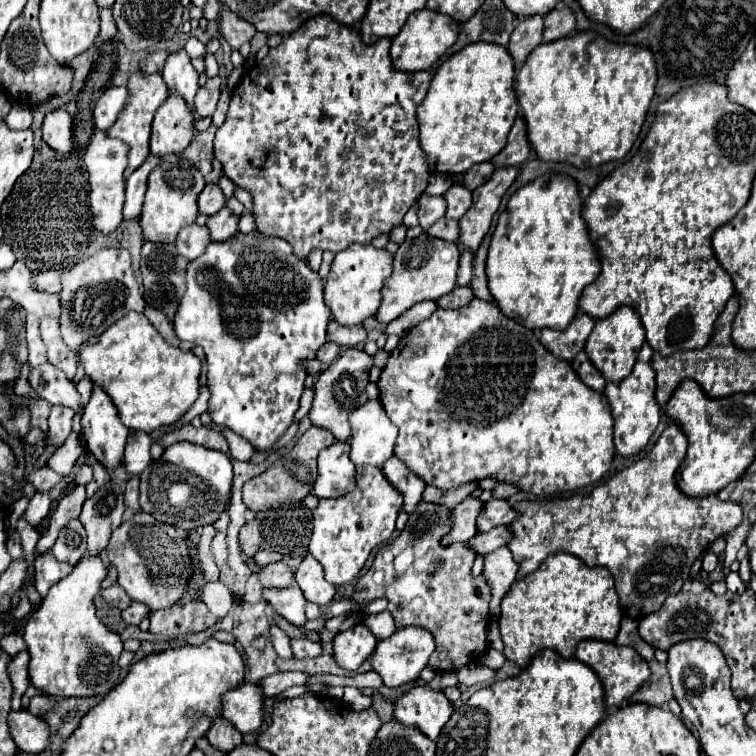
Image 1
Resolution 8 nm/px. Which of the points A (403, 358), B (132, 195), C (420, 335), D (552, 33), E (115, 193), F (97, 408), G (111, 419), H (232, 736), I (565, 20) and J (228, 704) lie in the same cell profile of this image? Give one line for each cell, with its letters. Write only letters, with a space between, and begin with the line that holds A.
A C
B
D I
E
F G
H
J

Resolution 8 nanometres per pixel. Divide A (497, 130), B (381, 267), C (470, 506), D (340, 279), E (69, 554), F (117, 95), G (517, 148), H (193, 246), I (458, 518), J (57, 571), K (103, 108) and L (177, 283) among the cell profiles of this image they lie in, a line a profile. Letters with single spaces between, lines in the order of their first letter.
A
B D
C I
E
F K
G
H
J
L

